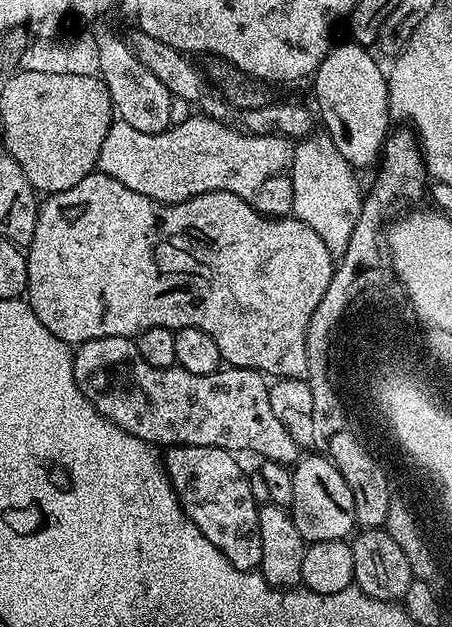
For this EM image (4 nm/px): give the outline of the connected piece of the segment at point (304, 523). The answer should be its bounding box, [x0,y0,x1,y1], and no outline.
[289,454,357,544]

